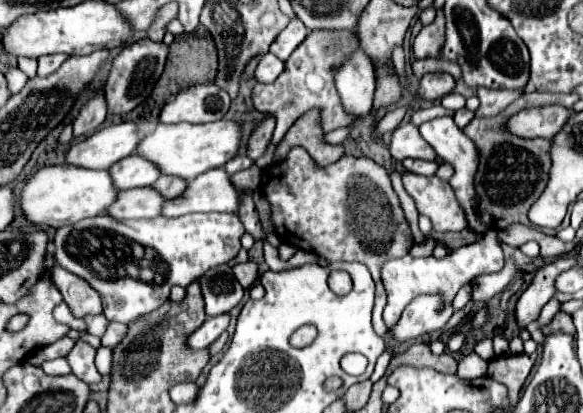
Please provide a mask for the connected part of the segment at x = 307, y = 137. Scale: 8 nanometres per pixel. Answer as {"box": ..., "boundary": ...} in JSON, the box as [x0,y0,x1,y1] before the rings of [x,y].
{"box":[273,109,345,167],"boundary":[[[309,109],[307,115],[299,117],[277,146],[273,160],[285,159],[295,145],[301,145],[321,167],[335,163],[345,153],[345,147],[325,143],[325,131],[319,119],[321,119],[321,113],[317,109]]]}

